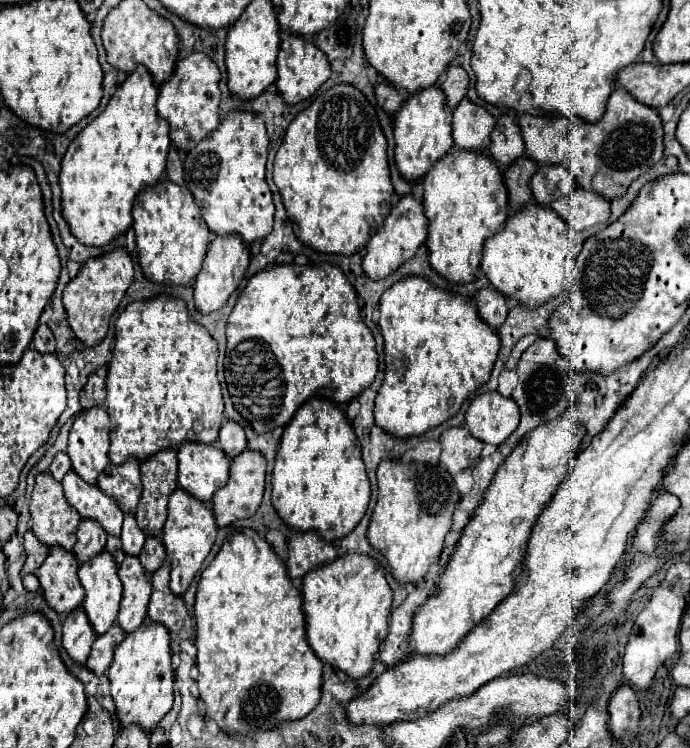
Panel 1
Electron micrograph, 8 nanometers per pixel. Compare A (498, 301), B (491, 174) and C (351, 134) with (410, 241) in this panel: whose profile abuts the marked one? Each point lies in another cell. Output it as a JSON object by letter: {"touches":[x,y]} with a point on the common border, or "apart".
{"A":"apart","B":{"touches":[426,219]},"C":{"touches":[382,224]}}

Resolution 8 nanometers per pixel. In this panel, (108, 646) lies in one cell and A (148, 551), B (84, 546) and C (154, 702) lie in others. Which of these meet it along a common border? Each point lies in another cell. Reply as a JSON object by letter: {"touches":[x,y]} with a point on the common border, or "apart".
{"A":"apart","B":"apart","C":{"touches":[113,654]}}

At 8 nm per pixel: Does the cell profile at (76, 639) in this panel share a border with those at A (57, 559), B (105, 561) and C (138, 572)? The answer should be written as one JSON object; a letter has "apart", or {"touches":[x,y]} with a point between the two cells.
{"A":{"touches":[71,611]},"B":{"touches":[88,620]},"C":"apart"}

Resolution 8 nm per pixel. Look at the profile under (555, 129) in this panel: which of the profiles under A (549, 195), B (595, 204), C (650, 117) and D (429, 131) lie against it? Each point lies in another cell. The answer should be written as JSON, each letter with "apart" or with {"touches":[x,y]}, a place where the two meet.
{"A":{"touches":[550,164]},"B":"apart","C":{"touches":[567,133]},"D":"apart"}

